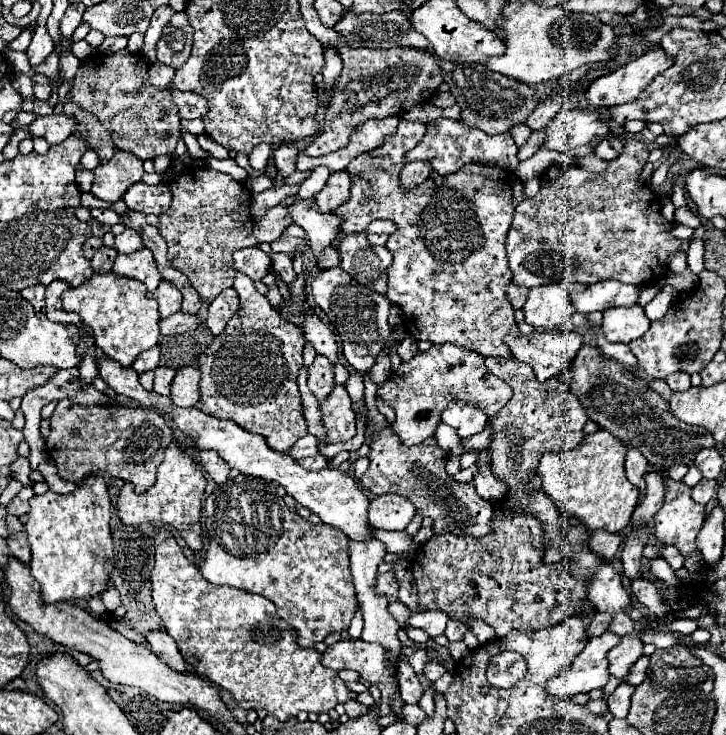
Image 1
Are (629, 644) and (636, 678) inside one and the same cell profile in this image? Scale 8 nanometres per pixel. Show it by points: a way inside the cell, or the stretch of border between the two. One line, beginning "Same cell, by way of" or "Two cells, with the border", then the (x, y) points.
Two cells, with the border (625, 682), (625, 679), (627, 678), (627, 675), (629, 674), (631, 667), (633, 667), (633, 665), (644, 655)

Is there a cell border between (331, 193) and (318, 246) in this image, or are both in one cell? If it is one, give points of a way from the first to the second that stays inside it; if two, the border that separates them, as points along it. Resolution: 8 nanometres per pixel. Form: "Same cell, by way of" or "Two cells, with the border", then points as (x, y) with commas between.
Two cells, with the border (314, 199), (317, 211), (320, 211), (322, 214), (334, 214)

